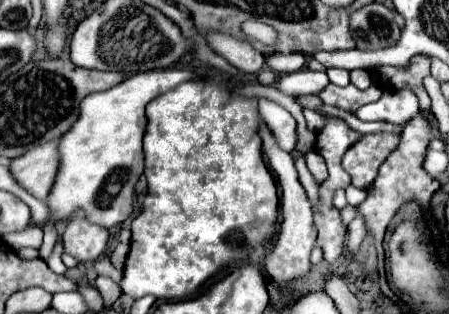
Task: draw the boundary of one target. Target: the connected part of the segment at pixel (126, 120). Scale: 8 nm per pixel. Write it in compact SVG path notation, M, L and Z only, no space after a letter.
M153 69L131 75L121 85L117 83L107 91L87 95L81 101L77 121L59 139L57 181L45 199L49 221L67 221L75 211L83 211L89 223L97 223L105 229L123 223L133 211L135 173L137 181L143 173L141 141L147 125L145 105L167 93L167 89L195 77L197 75L183 69Z

